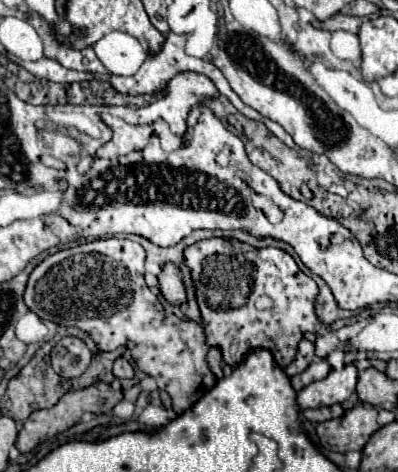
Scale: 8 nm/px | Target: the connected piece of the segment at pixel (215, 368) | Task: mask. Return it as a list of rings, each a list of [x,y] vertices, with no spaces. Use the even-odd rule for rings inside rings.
[[[210,348],[206,360],[208,360],[210,370],[212,370],[214,374],[220,374],[220,362],[222,362],[222,352],[220,352],[220,348]]]

